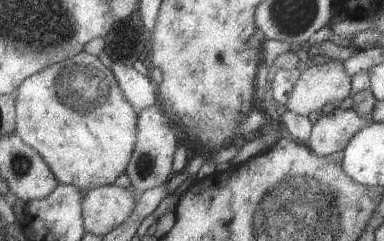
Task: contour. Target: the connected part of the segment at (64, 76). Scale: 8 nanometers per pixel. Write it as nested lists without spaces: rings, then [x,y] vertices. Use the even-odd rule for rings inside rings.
[[[83,52],[70,60],[60,62],[57,65],[53,65],[53,67],[49,67],[49,69],[45,68],[45,71],[41,70],[39,73],[32,75],[21,83],[16,92],[16,133],[45,158],[61,184],[80,187],[85,194],[95,188],[117,183],[117,178],[127,171],[138,140],[138,114],[136,107],[125,97],[115,72],[111,71],[99,57],[93,57],[93,55],[87,55],[87,53]]]

